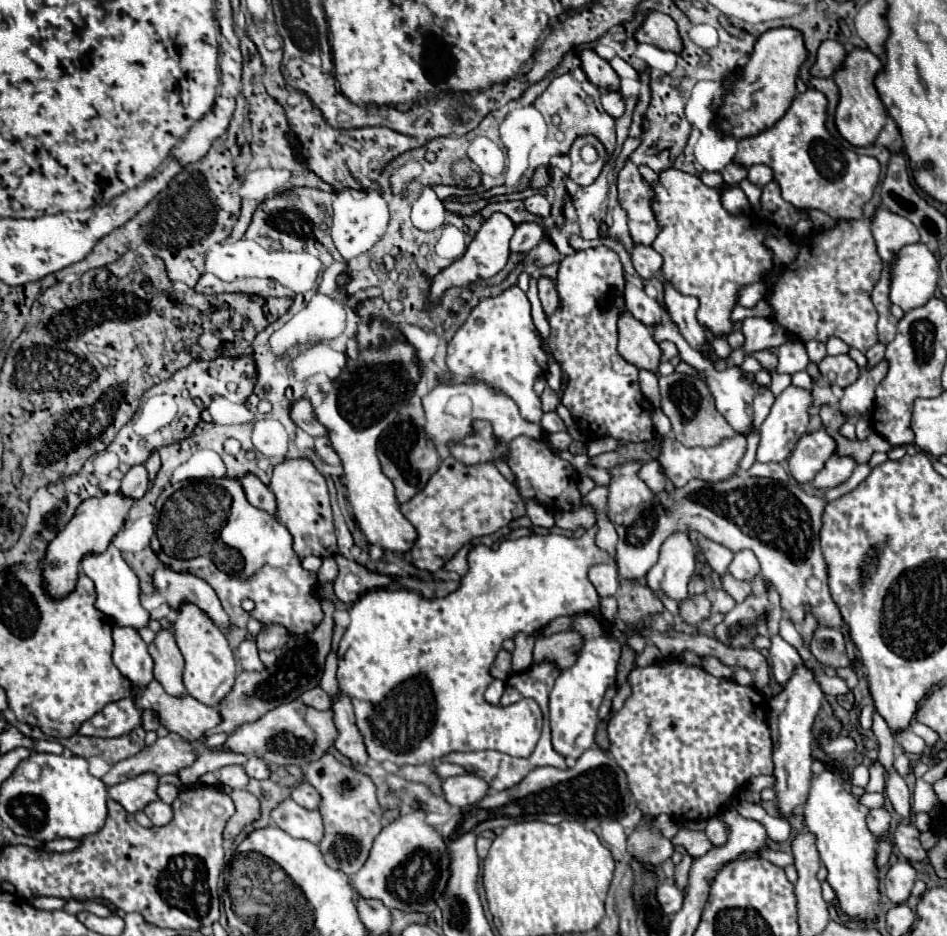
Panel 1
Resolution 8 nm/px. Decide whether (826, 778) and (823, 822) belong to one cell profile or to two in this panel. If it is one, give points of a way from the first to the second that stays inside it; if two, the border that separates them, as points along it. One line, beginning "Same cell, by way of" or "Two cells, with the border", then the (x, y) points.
Same cell, by way of (818, 800)

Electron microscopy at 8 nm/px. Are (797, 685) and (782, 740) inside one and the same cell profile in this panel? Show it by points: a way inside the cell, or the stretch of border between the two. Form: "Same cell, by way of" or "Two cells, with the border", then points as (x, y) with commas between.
Same cell, by way of (787, 726)

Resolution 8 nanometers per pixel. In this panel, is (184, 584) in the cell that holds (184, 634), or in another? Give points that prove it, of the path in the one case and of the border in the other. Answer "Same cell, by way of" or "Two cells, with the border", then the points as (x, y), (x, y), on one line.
Two cells, with the border (173, 611), (177, 610), (177, 607), (182, 602), (194, 603), (194, 606), (199, 607), (201, 611), (205, 611), (227, 633)

